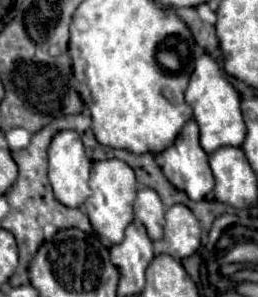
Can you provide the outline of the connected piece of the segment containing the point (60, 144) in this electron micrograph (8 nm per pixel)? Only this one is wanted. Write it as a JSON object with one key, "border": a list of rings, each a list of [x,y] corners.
{"border":[[[59,132],[49,146],[49,184],[55,198],[67,208],[79,208],[91,194],[87,180],[91,160],[83,152],[83,142],[77,132]]]}

